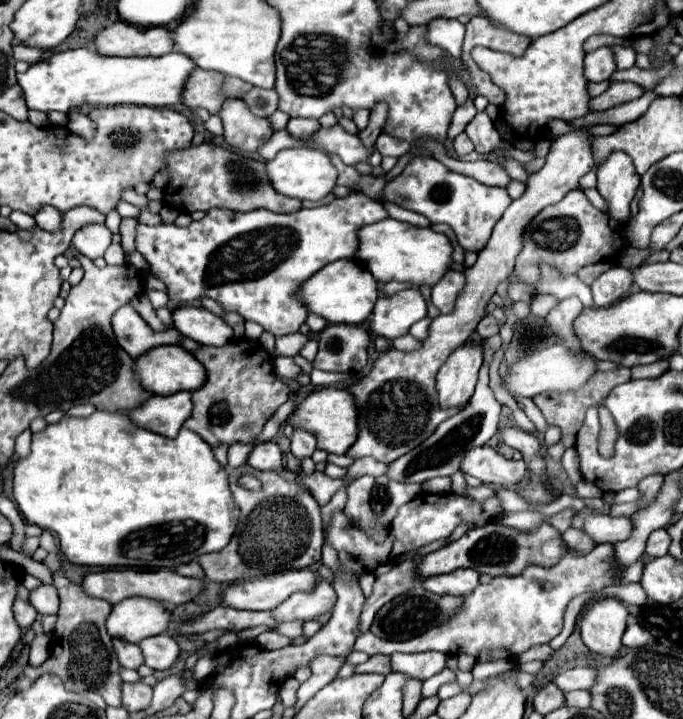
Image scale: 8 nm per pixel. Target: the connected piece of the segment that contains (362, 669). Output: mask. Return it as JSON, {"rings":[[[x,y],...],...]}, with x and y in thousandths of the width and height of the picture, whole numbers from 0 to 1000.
{"rings":[[[548,910],[548,912],[539,915],[539,921],[518,926],[518,937],[539,937],[539,935],[553,935],[553,937],[574,935],[571,915],[562,912],[562,910]]]}

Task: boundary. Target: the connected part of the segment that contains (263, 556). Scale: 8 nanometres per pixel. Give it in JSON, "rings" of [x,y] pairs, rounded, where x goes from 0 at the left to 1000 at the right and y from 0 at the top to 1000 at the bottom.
{"rings":[[[363,651],[372,662],[381,662],[387,679],[381,684],[357,684],[346,673],[351,654],[334,656],[334,670],[340,693],[351,707],[351,723],[337,757],[313,771],[290,773],[290,784],[310,809],[354,809],[366,804],[381,804],[389,798],[413,796],[416,790],[451,790],[469,782],[474,740],[469,704],[457,687],[433,670],[413,665],[410,654],[372,654]]]}

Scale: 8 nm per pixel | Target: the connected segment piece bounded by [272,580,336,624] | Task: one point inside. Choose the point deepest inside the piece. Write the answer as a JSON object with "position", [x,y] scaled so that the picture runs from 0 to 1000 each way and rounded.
{"position":[442,843]}

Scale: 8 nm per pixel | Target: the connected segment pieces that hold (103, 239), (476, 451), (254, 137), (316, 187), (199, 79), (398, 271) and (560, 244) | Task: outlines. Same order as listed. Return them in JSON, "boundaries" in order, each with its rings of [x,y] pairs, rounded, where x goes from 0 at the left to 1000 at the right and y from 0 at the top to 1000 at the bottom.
{"boundaries":[[[[126,312],[105,331],[105,339],[111,342],[111,348],[129,356],[132,362],[152,356],[161,337],[164,337],[164,323],[152,312]]],[[[703,620],[682,629],[676,654],[688,662],[697,662],[709,673],[726,673],[738,679],[755,676],[770,665],[767,640],[744,640],[717,620]]],[[[331,139],[319,156],[328,175],[328,195],[357,211],[372,211],[392,189],[398,178],[392,167],[375,167],[354,139]]],[[[422,206],[407,211],[398,225],[389,225],[389,242],[404,267],[436,275],[436,278],[471,278],[492,259],[492,236],[483,228],[483,220],[457,206]]],[[[296,95],[284,97],[281,108],[275,108],[272,122],[269,122],[269,145],[284,150],[302,150],[307,159],[322,150],[322,145],[331,139],[325,131],[325,117],[328,117],[328,103],[322,100],[299,100]]],[[[565,303],[559,309],[527,317],[524,323],[527,342],[521,350],[521,362],[527,362],[553,392],[597,392],[606,398],[635,398],[662,370],[662,339],[659,334],[635,323],[633,317],[603,314],[597,309],[586,309],[577,303]]],[[[843,261],[835,264],[820,281],[799,287],[794,295],[788,295],[779,309],[767,317],[764,325],[764,348],[755,359],[753,376],[744,384],[747,395],[770,392],[770,395],[788,395],[791,392],[791,367],[802,367],[811,376],[817,376],[820,384],[843,381],[858,367],[873,367],[878,362],[896,359],[902,353],[896,317],[890,312],[890,298],[873,292],[858,270]]]]}

